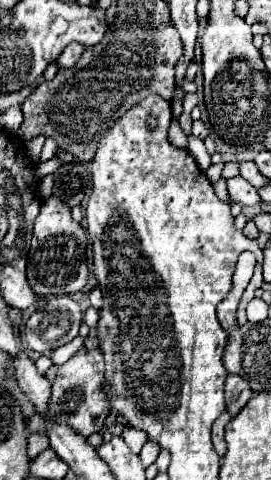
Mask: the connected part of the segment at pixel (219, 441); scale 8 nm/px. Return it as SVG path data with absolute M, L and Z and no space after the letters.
M224 412L212 426L212 442L214 442L214 448L218 452L218 456L224 456L226 454L226 442L224 442L224 426L232 420L232 416L228 412Z

